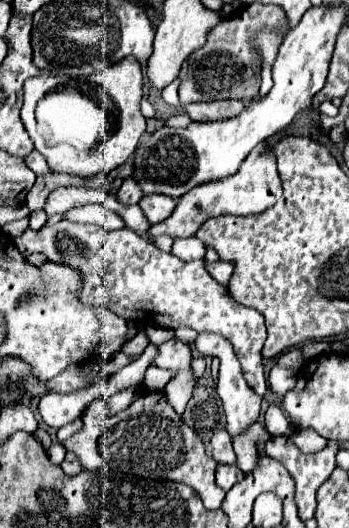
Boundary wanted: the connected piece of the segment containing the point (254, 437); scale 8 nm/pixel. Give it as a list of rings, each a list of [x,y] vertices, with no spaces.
[[[252,423],[244,433],[232,439],[234,453],[236,453],[236,465],[244,473],[250,473],[258,463],[258,437],[268,437],[268,433],[260,423]]]

